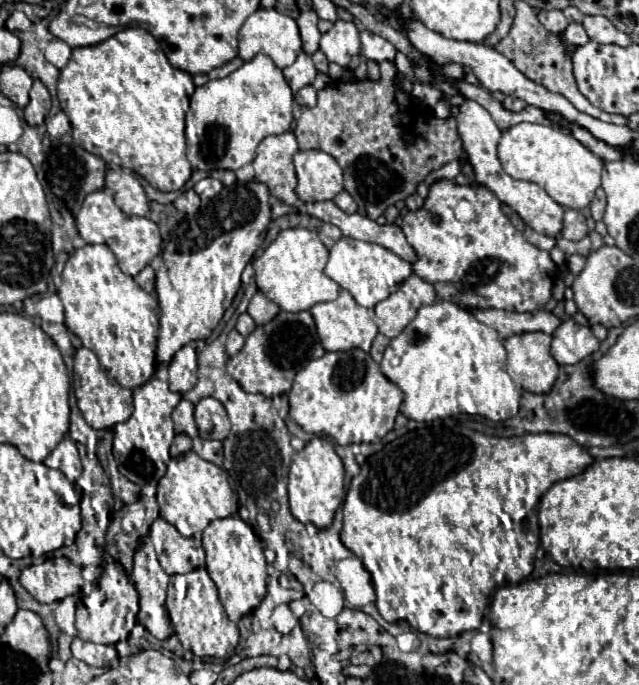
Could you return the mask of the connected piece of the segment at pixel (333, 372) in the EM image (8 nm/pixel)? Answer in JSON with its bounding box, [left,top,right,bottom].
[288,348,402,446]

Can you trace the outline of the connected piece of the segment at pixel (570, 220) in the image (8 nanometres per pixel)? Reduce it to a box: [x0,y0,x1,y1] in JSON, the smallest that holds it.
[562,210,588,240]

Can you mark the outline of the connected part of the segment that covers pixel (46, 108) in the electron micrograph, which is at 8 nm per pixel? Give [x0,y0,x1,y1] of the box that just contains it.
[24,82,50,126]

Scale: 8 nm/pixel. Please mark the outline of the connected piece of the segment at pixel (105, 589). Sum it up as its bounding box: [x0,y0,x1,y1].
[75,556,138,644]

